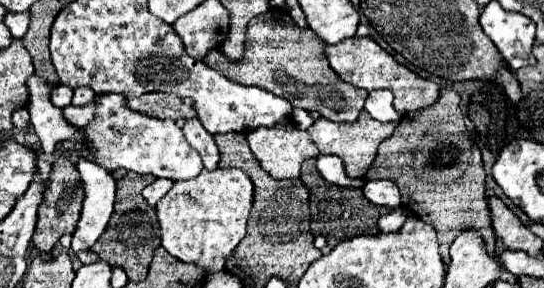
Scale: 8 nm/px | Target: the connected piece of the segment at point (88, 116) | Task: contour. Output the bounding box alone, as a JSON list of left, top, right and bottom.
[63,98,97,128]

